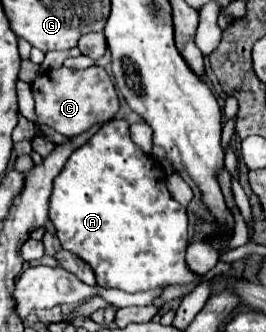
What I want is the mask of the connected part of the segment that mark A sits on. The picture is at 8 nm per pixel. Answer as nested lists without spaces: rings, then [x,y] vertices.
[[[112,119],[102,129],[78,147],[66,161],[60,175],[54,179],[50,197],[50,221],[58,229],[62,247],[84,259],[96,273],[102,287],[116,287],[126,293],[164,289],[174,285],[200,285],[202,275],[194,273],[186,263],[188,249],[188,215],[186,209],[172,199],[166,189],[166,173],[156,165],[156,159],[146,155],[130,139],[128,123]]]

